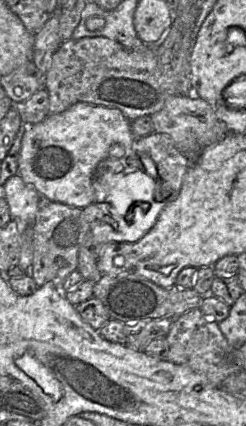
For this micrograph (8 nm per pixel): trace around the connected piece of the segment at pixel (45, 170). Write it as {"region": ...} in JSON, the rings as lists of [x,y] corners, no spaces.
{"region":[[[78,102],[61,113],[48,114],[37,123],[25,124],[18,158],[18,174],[41,196],[51,201],[82,209],[96,202],[93,180],[99,162],[109,158],[109,150],[114,144],[130,148],[134,139],[130,120],[119,109]]]}

